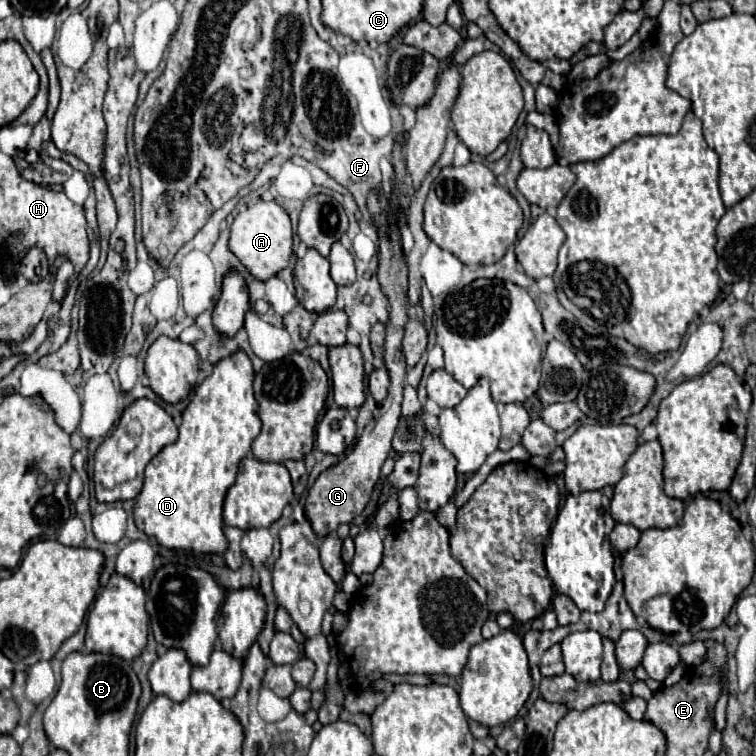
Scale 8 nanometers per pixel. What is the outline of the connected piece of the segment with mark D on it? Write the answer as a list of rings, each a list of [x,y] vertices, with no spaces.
[[[238,349],[230,357],[214,363],[212,373],[196,387],[196,393],[182,413],[176,443],[166,445],[148,465],[142,493],[134,505],[136,525],[168,549],[188,549],[198,553],[222,553],[228,547],[222,533],[222,503],[228,487],[234,483],[238,463],[250,453],[252,441],[258,437],[262,421],[258,417],[258,401],[254,397],[254,369],[248,355]]]

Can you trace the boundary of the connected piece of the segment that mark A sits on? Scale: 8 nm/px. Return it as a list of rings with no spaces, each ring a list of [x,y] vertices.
[[[260,199],[234,217],[228,247],[256,279],[266,281],[288,265],[288,259],[292,255],[292,221],[284,207],[280,207],[276,201]]]

